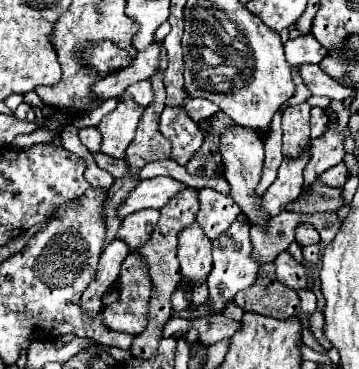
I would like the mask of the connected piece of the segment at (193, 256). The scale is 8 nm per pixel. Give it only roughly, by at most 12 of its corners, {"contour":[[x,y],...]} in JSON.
{"contour":[[197,222],[178,238],[180,272],[189,285],[211,272],[211,240]]}

